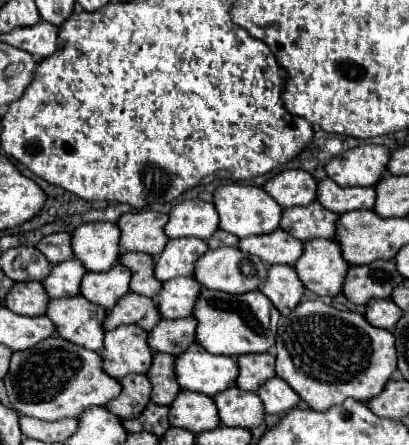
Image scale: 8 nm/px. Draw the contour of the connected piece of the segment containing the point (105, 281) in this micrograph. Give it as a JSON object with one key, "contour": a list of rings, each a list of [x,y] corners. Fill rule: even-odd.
{"contour":[[[123,264],[115,266],[115,270],[109,270],[107,274],[87,272],[83,276],[81,294],[89,298],[89,302],[95,302],[97,306],[111,310],[125,294],[131,292],[129,282],[131,282],[131,270],[125,268]]]}

